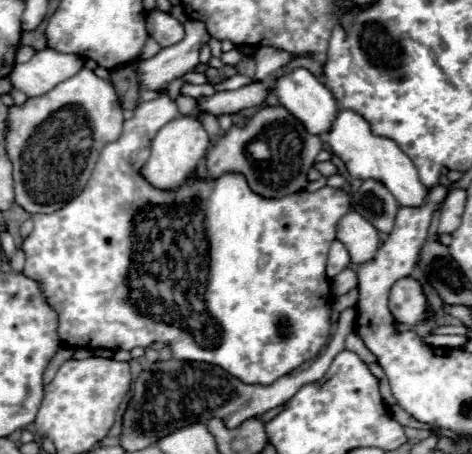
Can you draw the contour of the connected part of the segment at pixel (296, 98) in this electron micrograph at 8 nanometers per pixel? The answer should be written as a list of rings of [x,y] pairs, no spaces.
[[[300,68],[300,70],[294,70],[292,74],[288,76],[280,76],[276,80],[276,86],[274,86],[274,94],[278,96],[280,104],[294,116],[298,118],[304,128],[314,134],[314,136],[324,136],[332,130],[334,126],[334,120],[336,120],[336,114],[338,114],[338,102],[334,100],[332,92],[316,78],[312,76],[308,70]]]

